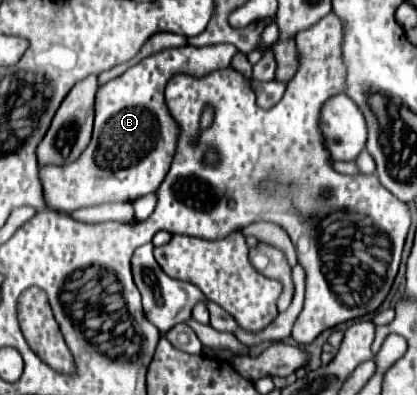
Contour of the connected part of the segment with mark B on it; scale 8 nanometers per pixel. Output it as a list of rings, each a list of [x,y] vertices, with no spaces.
[[[209,45],[165,49],[127,69],[121,77],[99,87],[95,97],[95,129],[93,139],[83,155],[69,165],[41,167],[39,179],[43,185],[45,203],[55,211],[75,211],[81,207],[135,201],[155,193],[167,175],[177,147],[179,127],[165,105],[165,85],[175,75],[203,77],[229,67],[235,45]]]

